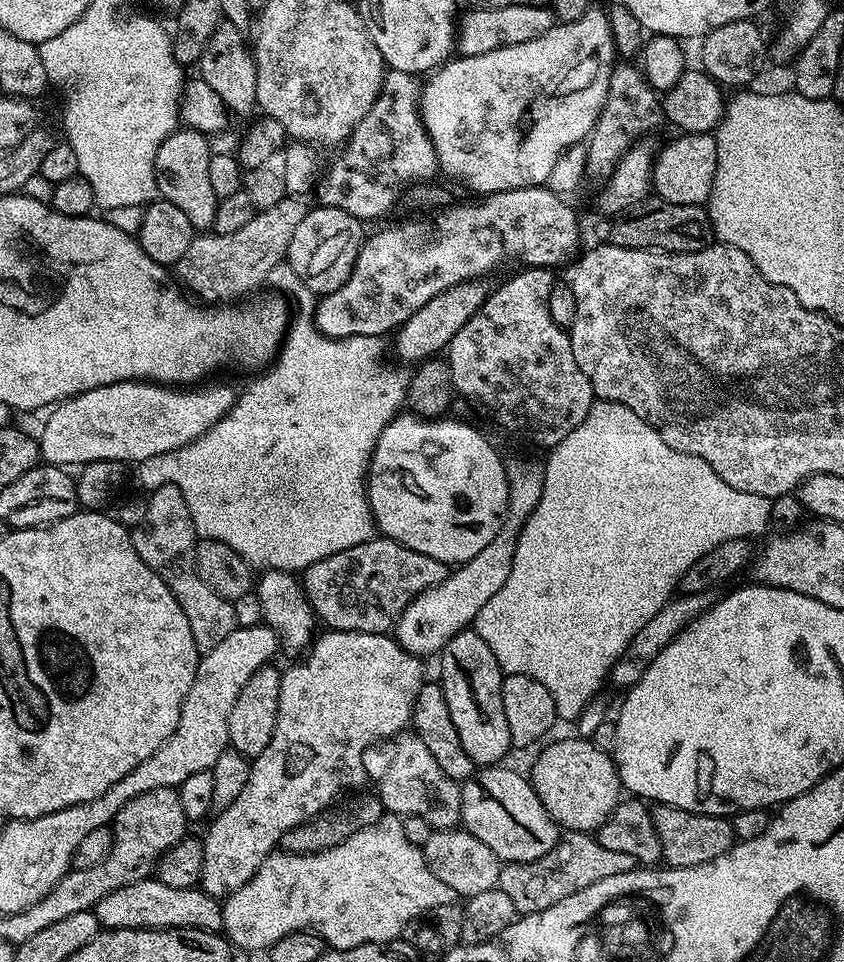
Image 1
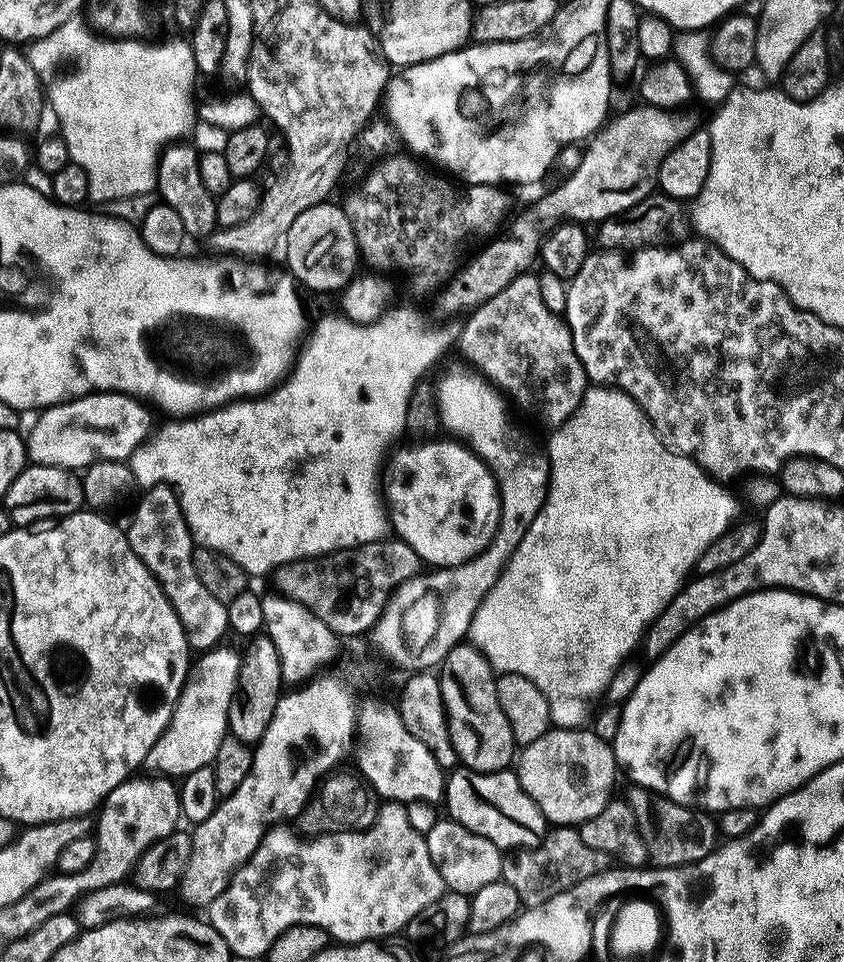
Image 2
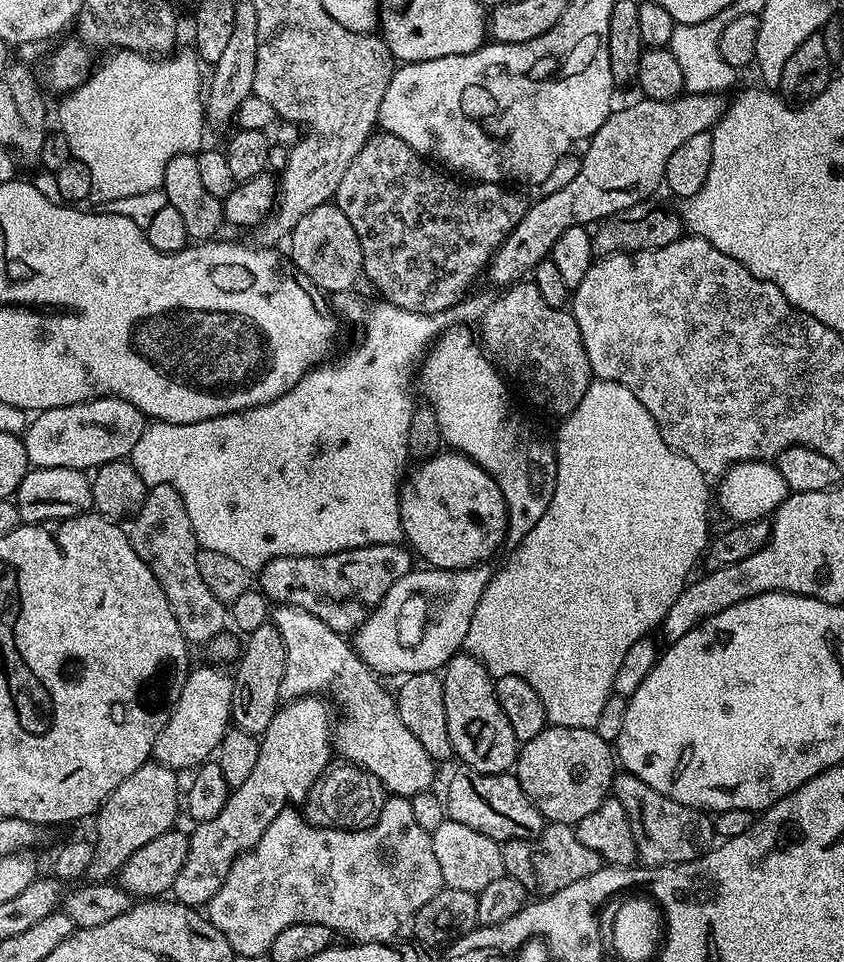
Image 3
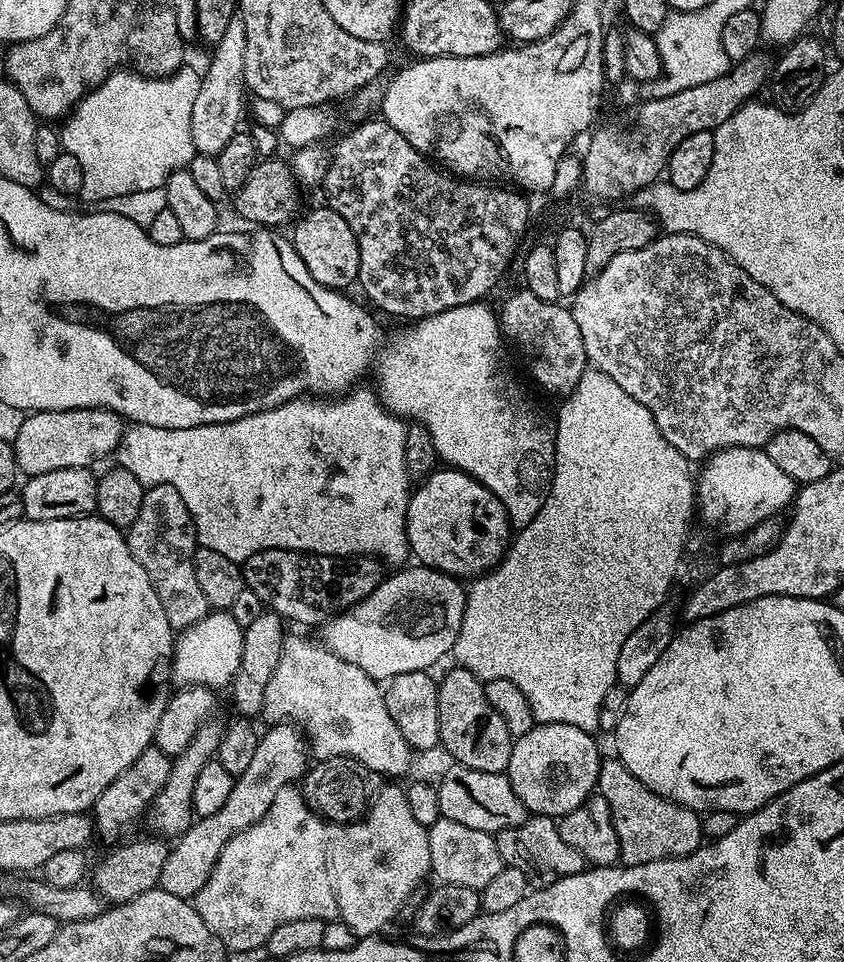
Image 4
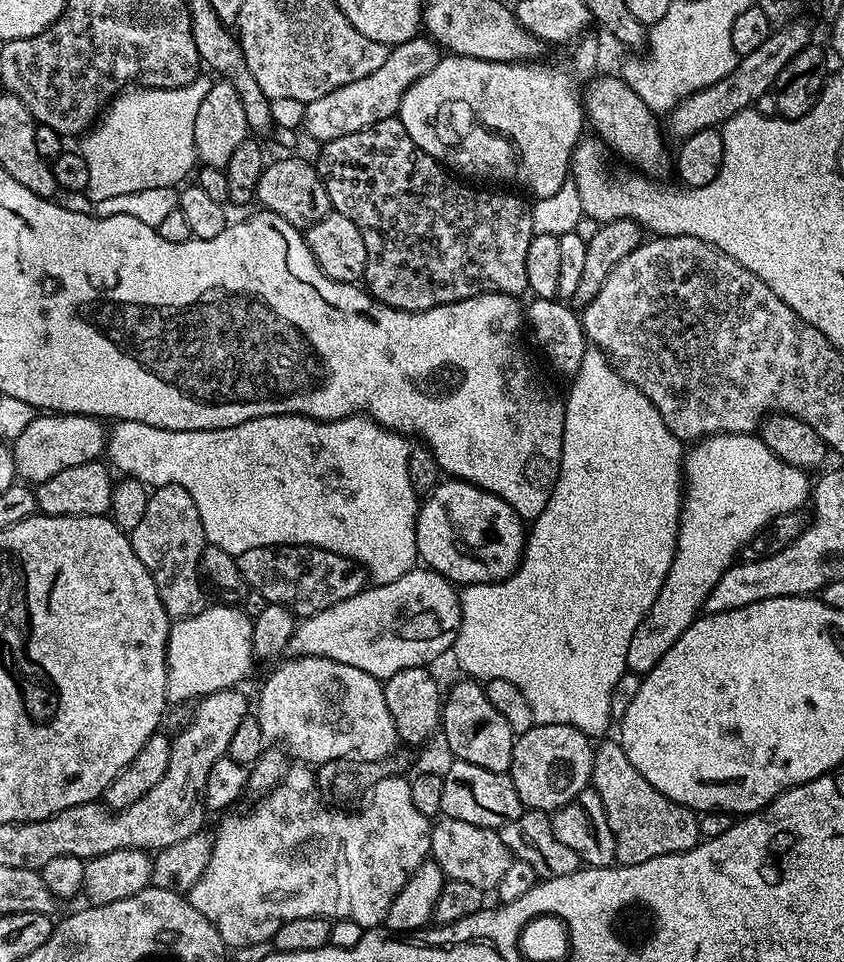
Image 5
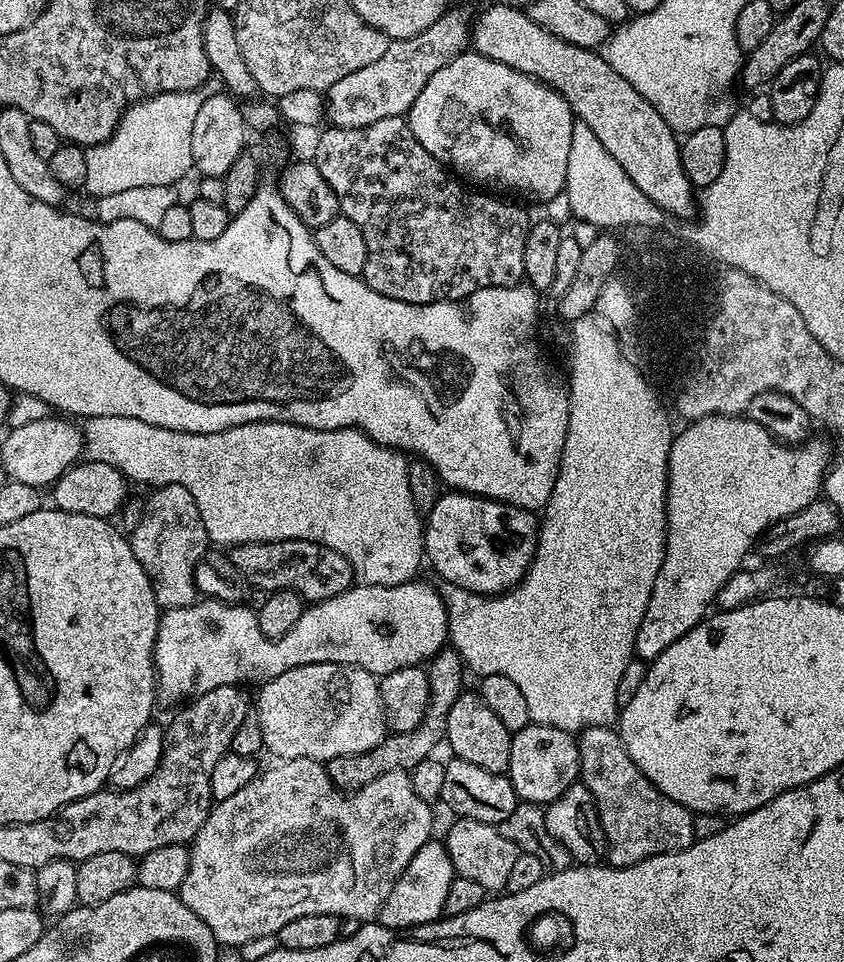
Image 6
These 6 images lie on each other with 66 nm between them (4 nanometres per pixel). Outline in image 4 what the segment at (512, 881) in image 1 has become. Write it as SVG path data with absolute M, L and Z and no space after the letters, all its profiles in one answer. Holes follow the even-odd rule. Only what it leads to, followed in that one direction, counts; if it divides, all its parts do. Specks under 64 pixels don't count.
M529 815L525 824L497 832L495 838L498 854L504 859L505 865L522 870L522 874L526 874L529 881L537 885L553 884L585 871L584 856L562 838L559 823L553 817Z

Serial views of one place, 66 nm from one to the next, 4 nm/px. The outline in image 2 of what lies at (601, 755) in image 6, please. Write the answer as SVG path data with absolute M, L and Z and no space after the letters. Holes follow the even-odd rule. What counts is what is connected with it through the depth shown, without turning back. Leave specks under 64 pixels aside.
M639 786L629 787L626 793L626 799L631 804L639 822L642 826L646 825L647 831L650 833L650 848L661 865L665 868L674 868L681 864L693 864L702 858L709 856L718 846L718 824L709 813L686 805L669 803L668 808L664 808L660 812L660 816L656 816L648 824L648 812L652 812L656 808L657 801L650 798L648 789Z

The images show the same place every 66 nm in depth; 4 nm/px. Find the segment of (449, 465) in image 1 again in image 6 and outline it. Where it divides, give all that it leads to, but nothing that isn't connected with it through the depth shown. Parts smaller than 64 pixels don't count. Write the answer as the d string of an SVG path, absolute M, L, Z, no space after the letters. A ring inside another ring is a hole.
M455 490L445 491L439 498L438 502L434 502L434 510L430 510L426 514L424 525L424 554L427 563L432 563L432 568L441 577L439 578L445 584L453 584L459 588L465 588L471 592L477 592L483 596L499 596L501 592L507 592L515 586L520 579L526 574L526 570L530 566L530 562L536 553L536 538L538 535L538 520L529 509L519 508L513 504L504 504L501 500L490 500L486 496L473 496L471 492L457 492Z

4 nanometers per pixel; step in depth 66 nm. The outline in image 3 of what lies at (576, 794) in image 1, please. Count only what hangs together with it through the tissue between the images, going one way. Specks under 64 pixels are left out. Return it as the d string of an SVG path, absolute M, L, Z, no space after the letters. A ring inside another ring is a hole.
M556 725L546 726L538 735L534 738L525 741L517 751L517 759L514 765L514 775L519 785L522 786L522 790L530 798L531 802L539 810L540 815L544 819L550 821L551 823L558 824L571 824L576 825L582 818L586 818L586 814L591 814L592 811L598 810L598 806L602 801L609 799L612 790L612 777L614 775L614 769L612 769L612 760L614 764L614 748L611 743L607 740L603 740L595 732L595 730L590 728L562 728Z

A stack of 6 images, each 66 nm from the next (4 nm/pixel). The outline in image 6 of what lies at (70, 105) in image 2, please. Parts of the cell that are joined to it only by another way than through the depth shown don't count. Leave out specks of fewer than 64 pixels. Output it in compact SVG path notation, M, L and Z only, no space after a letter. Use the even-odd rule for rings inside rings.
M207 87L195 88L189 92L163 92L129 106L111 138L87 149L83 191L89 192L92 198L99 198L134 187L175 185L176 180L182 179L192 168L190 134L194 134L194 117L198 115L198 110L202 110L202 102L206 102L209 94Z

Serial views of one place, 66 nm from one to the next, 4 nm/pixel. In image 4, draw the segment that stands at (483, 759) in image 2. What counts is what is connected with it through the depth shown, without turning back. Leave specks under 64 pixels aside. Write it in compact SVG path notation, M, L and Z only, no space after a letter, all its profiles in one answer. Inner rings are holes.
M459 666L439 681L438 722L440 723L440 742L443 751L448 751L455 763L465 764L467 768L483 772L507 773L514 737L506 730L502 714L490 706L486 698L485 681L480 680L470 670Z

